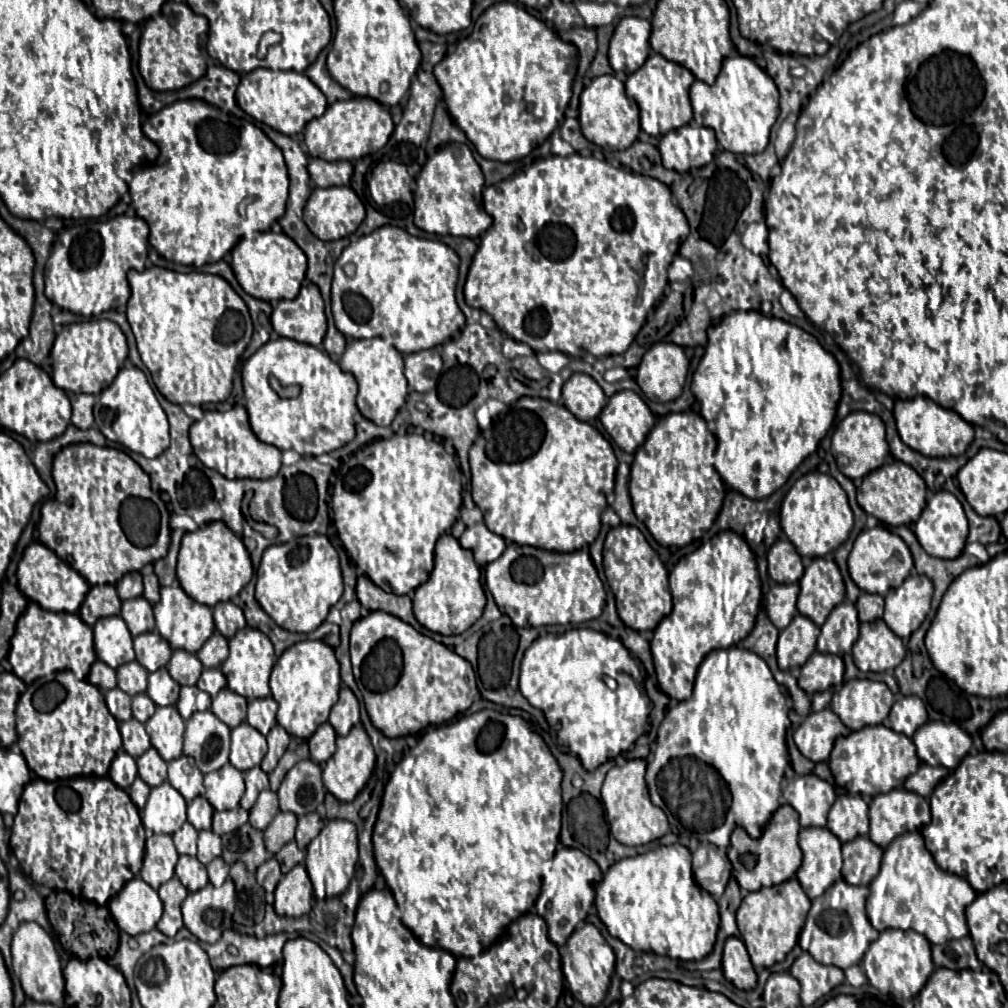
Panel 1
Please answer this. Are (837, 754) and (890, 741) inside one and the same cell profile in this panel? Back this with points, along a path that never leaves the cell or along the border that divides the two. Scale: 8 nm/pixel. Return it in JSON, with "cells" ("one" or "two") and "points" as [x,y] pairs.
{"cells":"one","points":[[859,736],[881,733]]}

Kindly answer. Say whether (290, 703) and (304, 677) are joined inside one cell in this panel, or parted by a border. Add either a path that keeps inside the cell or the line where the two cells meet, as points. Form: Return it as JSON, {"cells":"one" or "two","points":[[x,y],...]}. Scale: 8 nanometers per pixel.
{"cells":"one","points":[[292,688]]}

